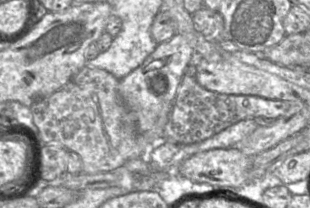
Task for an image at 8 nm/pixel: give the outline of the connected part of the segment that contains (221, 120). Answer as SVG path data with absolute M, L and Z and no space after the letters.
M196 59L188 65L178 87L177 94L163 131L163 140L191 144L203 141L229 126L245 119L262 117L276 120L283 116L289 102L271 100L253 95L227 95L209 91L196 80Z

